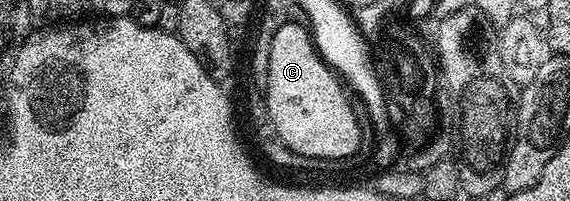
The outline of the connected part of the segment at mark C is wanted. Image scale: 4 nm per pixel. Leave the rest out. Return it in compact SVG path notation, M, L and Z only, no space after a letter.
M302 24L276 27L268 48L268 118L288 153L313 159L348 159L358 150L359 132L340 77L325 63Z

